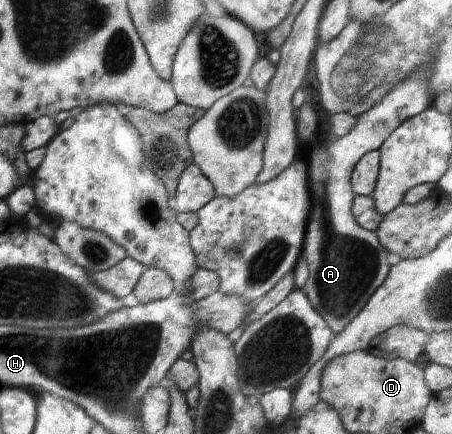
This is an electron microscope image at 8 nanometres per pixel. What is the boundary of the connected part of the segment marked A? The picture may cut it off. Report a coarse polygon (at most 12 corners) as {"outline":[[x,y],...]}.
{"outline":[[430,63],[308,155],[303,290],[340,333],[390,274],[351,178],[432,105]]}

